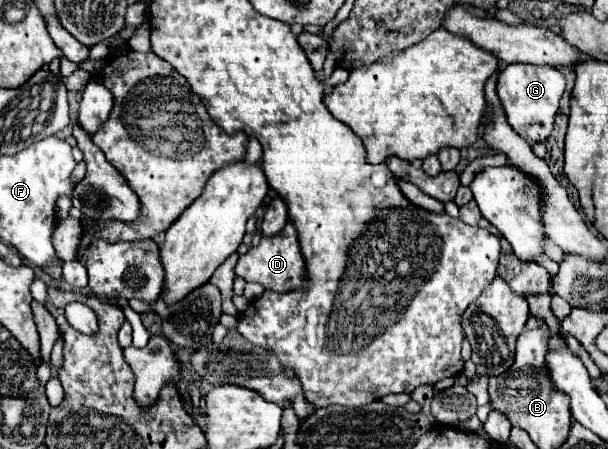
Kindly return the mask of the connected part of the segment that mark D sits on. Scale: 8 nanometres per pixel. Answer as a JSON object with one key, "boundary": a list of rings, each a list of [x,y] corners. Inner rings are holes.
{"boundary":[[[288,221],[286,227],[268,237],[262,237],[258,247],[250,247],[250,251],[246,255],[242,255],[234,267],[236,275],[242,277],[244,281],[252,281],[252,283],[260,283],[270,291],[278,291],[278,293],[286,293],[286,291],[294,291],[298,287],[302,287],[304,283],[304,259],[300,253],[300,243],[298,243],[298,235],[294,225]]]}

